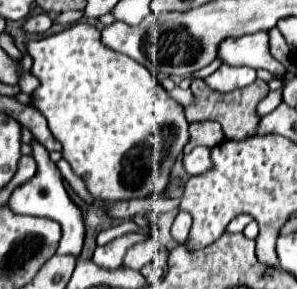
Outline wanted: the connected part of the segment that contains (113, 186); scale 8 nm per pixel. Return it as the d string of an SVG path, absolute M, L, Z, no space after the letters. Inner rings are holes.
M75 23L73 27L37 39L37 41L29 41L27 43L27 53L33 59L33 67L31 67L31 75L35 75L39 79L39 87L33 91L29 105L35 107L49 123L49 129L53 133L53 137L63 145L63 157L69 161L69 165L73 167L73 171L87 183L87 189L93 197L103 199L103 201L129 201L129 199L139 199L139 197L151 197L151 195L159 195L165 191L165 187L171 181L171 173L173 173L173 165L177 163L177 159L183 157L183 147L189 143L191 135L189 135L189 121L185 119L185 111L183 105L177 103L153 77L151 69L137 63L135 59L129 59L121 53L109 51L103 43L101 43L101 33L97 27L89 25L89 23Z

